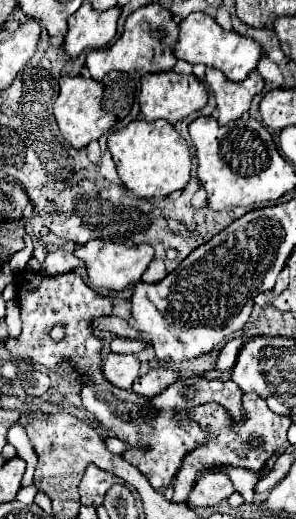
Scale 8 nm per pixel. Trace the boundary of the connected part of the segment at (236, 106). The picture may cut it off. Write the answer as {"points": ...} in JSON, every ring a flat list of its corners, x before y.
{"points":[[206,69,204,81,212,89,214,97,218,99,216,103,218,103,218,113,220,113,218,115,220,125,240,119,250,109,252,97,260,93,264,87,264,81,258,71,252,71,250,77,242,83,232,83,224,75,208,75,208,69]]}

